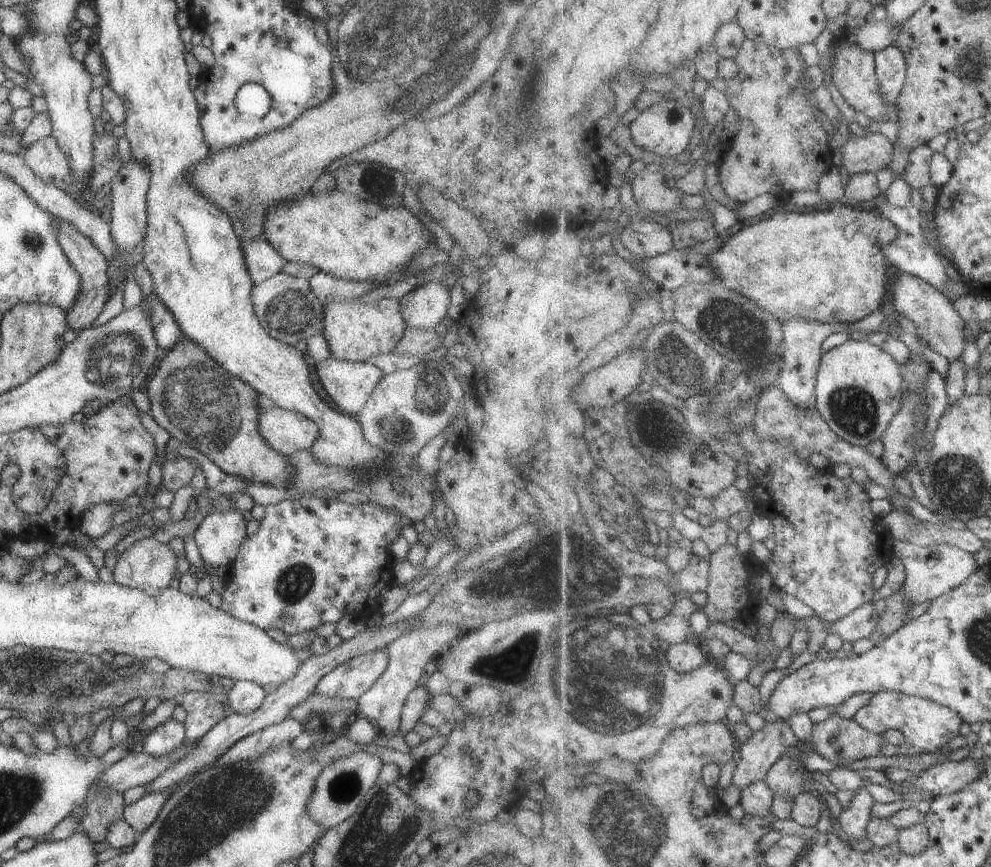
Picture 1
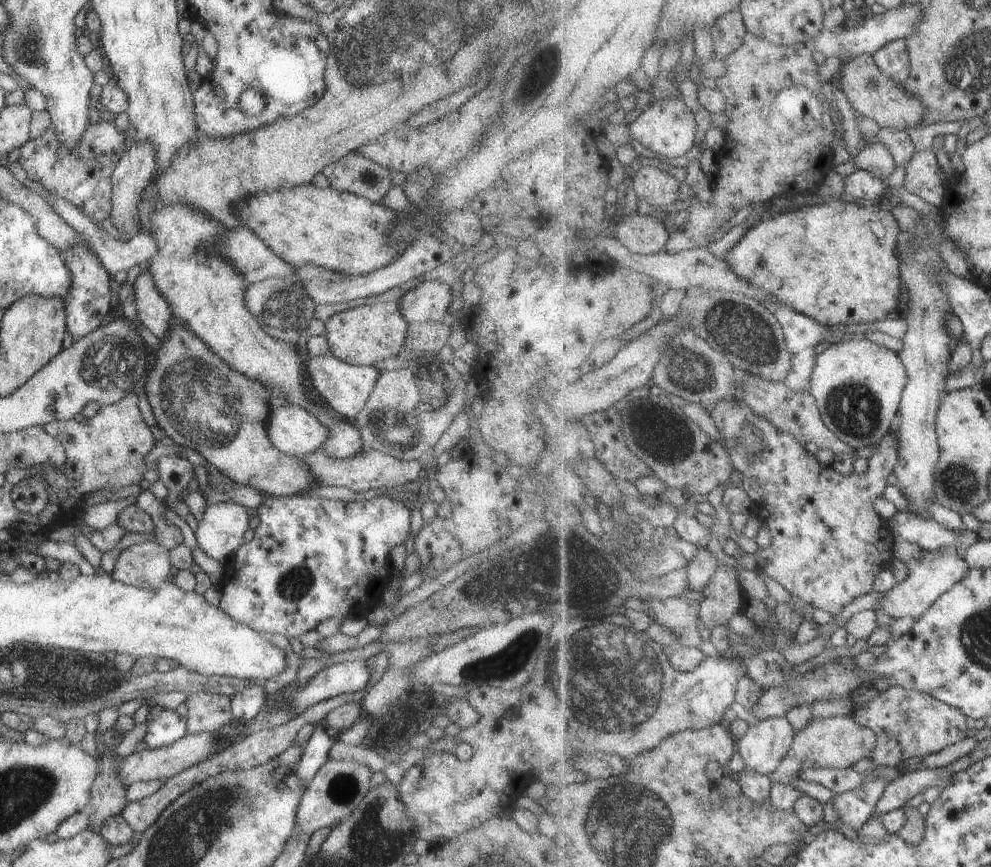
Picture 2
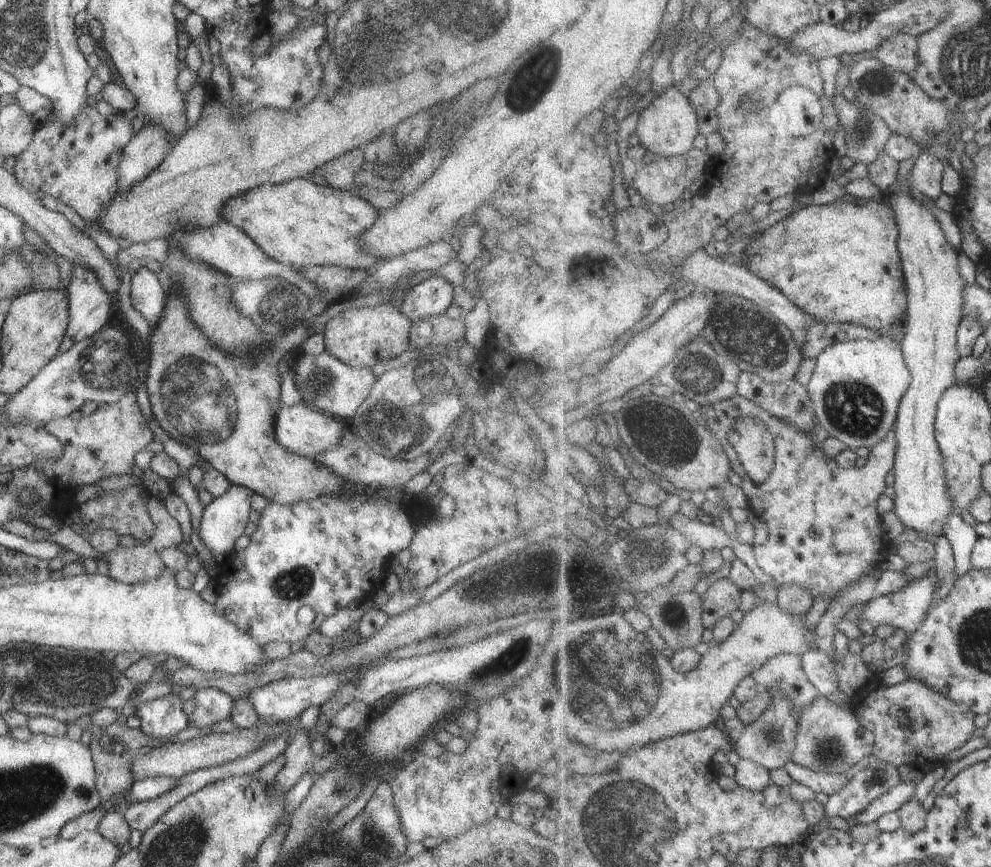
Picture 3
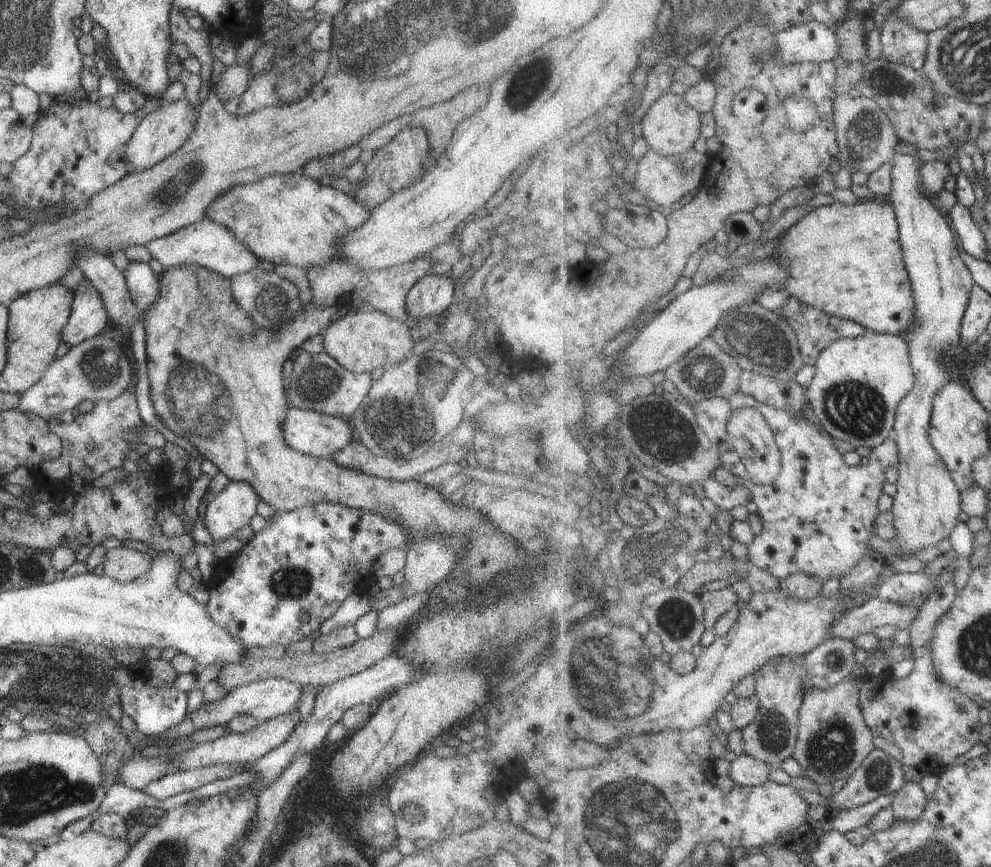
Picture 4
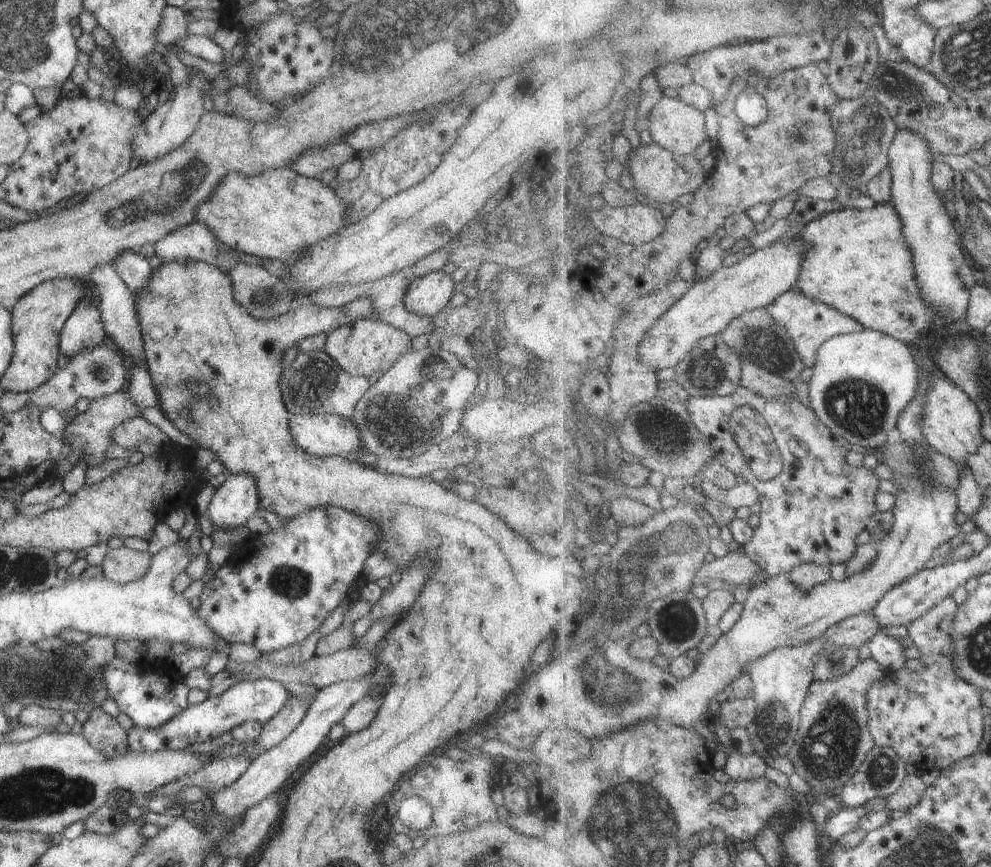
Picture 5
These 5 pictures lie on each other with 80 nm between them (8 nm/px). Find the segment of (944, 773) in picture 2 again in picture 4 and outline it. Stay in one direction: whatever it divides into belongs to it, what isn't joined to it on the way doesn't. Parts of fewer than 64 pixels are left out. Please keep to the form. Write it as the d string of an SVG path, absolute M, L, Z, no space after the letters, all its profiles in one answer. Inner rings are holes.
M882 796L864 806L832 813L833 828L847 835L860 827L866 827L881 810L892 807L894 799L895 796Z

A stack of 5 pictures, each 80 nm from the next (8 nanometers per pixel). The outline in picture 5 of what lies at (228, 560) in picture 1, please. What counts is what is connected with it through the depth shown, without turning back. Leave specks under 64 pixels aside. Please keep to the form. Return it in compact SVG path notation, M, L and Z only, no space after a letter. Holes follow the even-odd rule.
M230 473L215 490L207 515L219 529L236 529L257 514L259 491L255 478L248 473Z

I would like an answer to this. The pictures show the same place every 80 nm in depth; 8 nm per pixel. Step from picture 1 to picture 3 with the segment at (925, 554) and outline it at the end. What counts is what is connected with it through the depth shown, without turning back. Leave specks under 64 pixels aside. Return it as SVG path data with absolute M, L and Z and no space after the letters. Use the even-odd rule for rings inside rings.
M937 568L928 577L911 580L911 585L895 595L884 595L870 601L865 606L857 623L866 621L877 626L893 626L904 629L909 638L912 638L922 623L926 620L928 612L932 610L933 598L937 587Z

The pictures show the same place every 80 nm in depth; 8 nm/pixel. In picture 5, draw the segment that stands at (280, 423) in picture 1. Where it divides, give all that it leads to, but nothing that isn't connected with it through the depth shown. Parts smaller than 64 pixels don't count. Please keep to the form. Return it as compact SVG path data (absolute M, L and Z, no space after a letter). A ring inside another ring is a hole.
M295 414L289 418L294 442L317 457L341 456L362 450L360 432L351 419L338 415Z

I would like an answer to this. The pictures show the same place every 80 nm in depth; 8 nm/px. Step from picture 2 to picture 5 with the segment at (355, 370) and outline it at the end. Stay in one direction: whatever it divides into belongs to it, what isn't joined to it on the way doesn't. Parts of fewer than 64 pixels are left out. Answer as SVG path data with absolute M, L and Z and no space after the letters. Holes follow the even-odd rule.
M302 351L291 366L283 369L279 390L292 415L325 414L353 418L357 402L370 388L368 378L347 373L326 351Z

